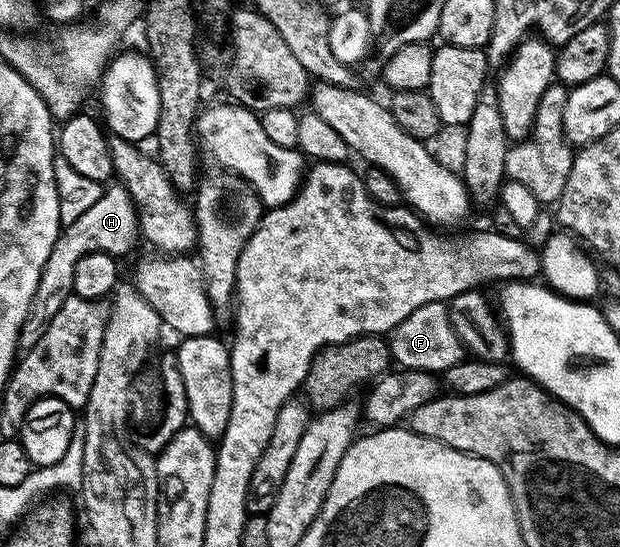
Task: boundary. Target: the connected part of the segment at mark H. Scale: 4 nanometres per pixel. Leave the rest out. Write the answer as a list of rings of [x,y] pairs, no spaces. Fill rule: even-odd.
[[[121,184],[107,185],[102,191],[100,200],[96,200],[96,204],[92,204],[92,208],[84,212],[84,216],[77,218],[71,226],[65,227],[59,233],[56,244],[42,269],[34,299],[30,301],[30,311],[22,325],[22,334],[18,337],[19,347],[23,351],[30,350],[32,344],[36,344],[36,340],[42,335],[43,328],[60,310],[60,304],[64,304],[64,300],[70,297],[74,289],[74,266],[81,258],[101,250],[106,254],[123,256],[122,254],[128,253],[133,248],[134,241],[139,241],[139,238],[138,210],[130,199],[130,194]]]

